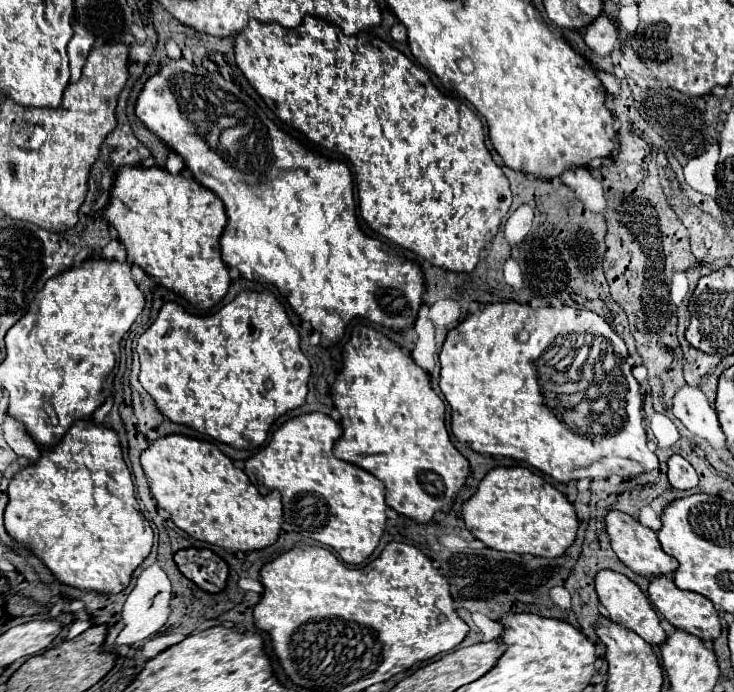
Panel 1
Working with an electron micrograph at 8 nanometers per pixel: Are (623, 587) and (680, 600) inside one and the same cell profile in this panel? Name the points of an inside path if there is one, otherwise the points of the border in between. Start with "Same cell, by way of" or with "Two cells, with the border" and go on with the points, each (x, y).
Two cells, with the border (647, 594), (650, 603), (655, 607), (655, 610), (657, 612)

